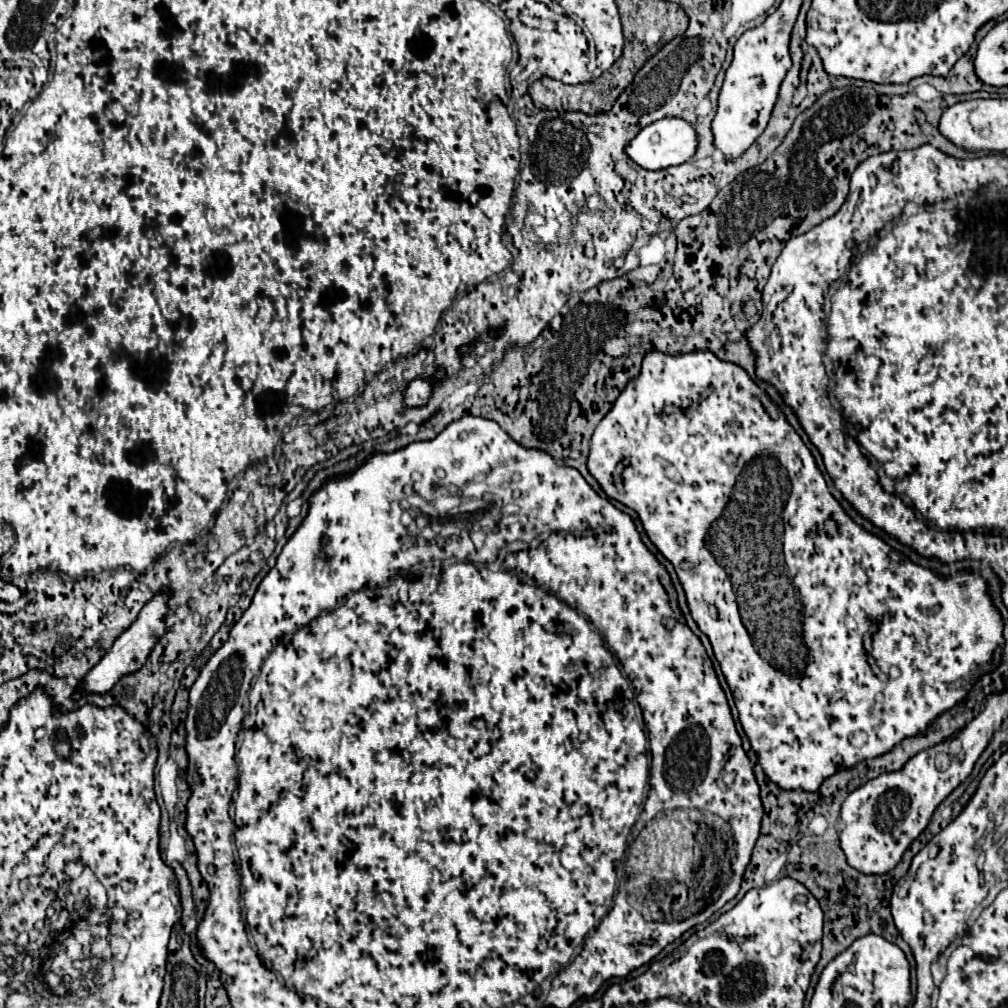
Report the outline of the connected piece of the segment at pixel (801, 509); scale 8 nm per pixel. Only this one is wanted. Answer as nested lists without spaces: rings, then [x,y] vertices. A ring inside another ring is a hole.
[[[650,352],[644,358],[640,376],[626,386],[612,410],[596,426],[590,440],[588,470],[610,498],[636,510],[648,538],[672,562],[686,592],[690,614],[710,638],[716,660],[732,690],[740,724],[766,776],[784,790],[800,788],[816,792],[822,780],[834,772],[866,758],[882,756],[902,738],[924,732],[944,710],[964,700],[970,684],[980,674],[992,670],[992,658],[994,666],[1000,664],[1004,648],[1002,620],[986,594],[982,576],[960,572],[952,578],[938,578],[842,514],[840,504],[828,492],[814,456],[784,416],[772,420],[766,414],[760,404],[762,394],[740,366],[722,362],[712,352],[680,356]],[[666,466],[674,466],[674,476],[666,474]],[[722,510],[772,512],[776,520],[784,512],[784,560],[800,598],[804,598],[802,628],[808,648],[804,668],[776,668],[754,650],[752,638],[740,620],[728,574],[706,548],[706,532],[720,518]],[[868,618],[878,624],[872,638],[874,666],[864,650],[864,636],[872,628]],[[890,666],[900,668],[898,678],[888,676]],[[858,730],[868,736],[860,748],[848,742],[848,736]]]

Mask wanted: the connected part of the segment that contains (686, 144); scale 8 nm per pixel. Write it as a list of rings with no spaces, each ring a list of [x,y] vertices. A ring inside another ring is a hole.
[[[662,118],[656,120],[652,124],[648,124],[646,128],[642,128],[636,138],[626,146],[626,154],[642,168],[646,170],[660,170],[660,168],[668,168],[668,166],[678,166],[688,162],[694,152],[698,148],[698,136],[696,130],[692,128],[692,124],[688,124],[686,120],[680,118]]]

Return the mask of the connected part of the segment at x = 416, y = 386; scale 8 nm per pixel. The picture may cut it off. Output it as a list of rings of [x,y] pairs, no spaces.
[[[412,380],[404,392],[406,406],[424,406],[432,394],[432,384],[428,380]]]

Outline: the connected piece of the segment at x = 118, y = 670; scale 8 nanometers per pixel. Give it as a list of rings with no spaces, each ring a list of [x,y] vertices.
[[[160,592],[158,596],[154,596],[154,598],[142,608],[138,620],[136,620],[120,638],[116,638],[112,650],[86,674],[86,678],[84,678],[82,686],[80,686],[80,690],[74,694],[74,698],[80,698],[80,696],[86,694],[86,692],[106,694],[124,674],[132,674],[132,672],[136,672],[136,670],[140,670],[140,668],[144,666],[144,662],[146,662],[146,658],[150,656],[150,652],[152,652],[156,640],[166,632],[164,616],[166,616],[166,612],[168,612],[168,606],[166,606],[168,598],[170,598],[168,592]]]

